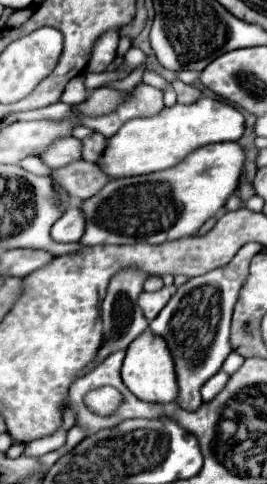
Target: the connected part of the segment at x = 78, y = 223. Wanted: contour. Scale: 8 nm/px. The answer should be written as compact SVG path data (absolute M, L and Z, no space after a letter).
M66 208L64 216L52 226L52 240L54 242L78 242L84 234L84 218L80 218L78 208Z

